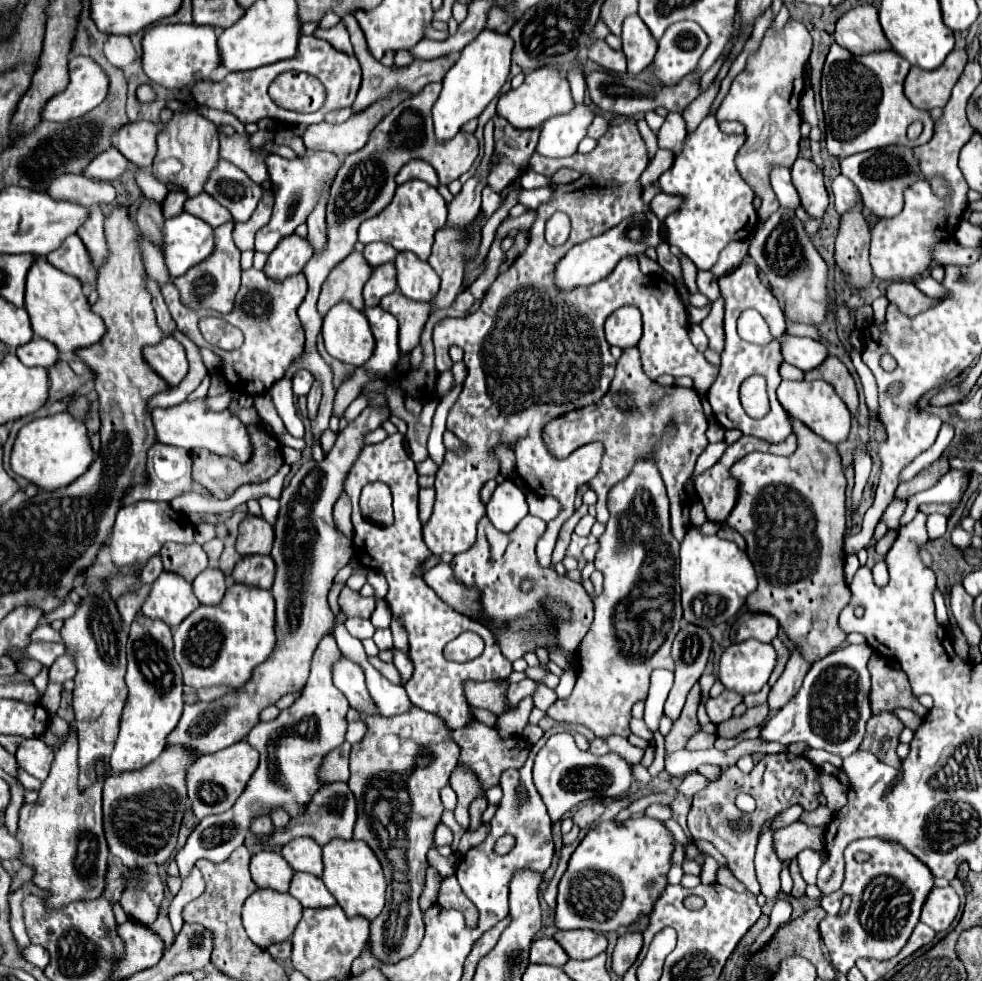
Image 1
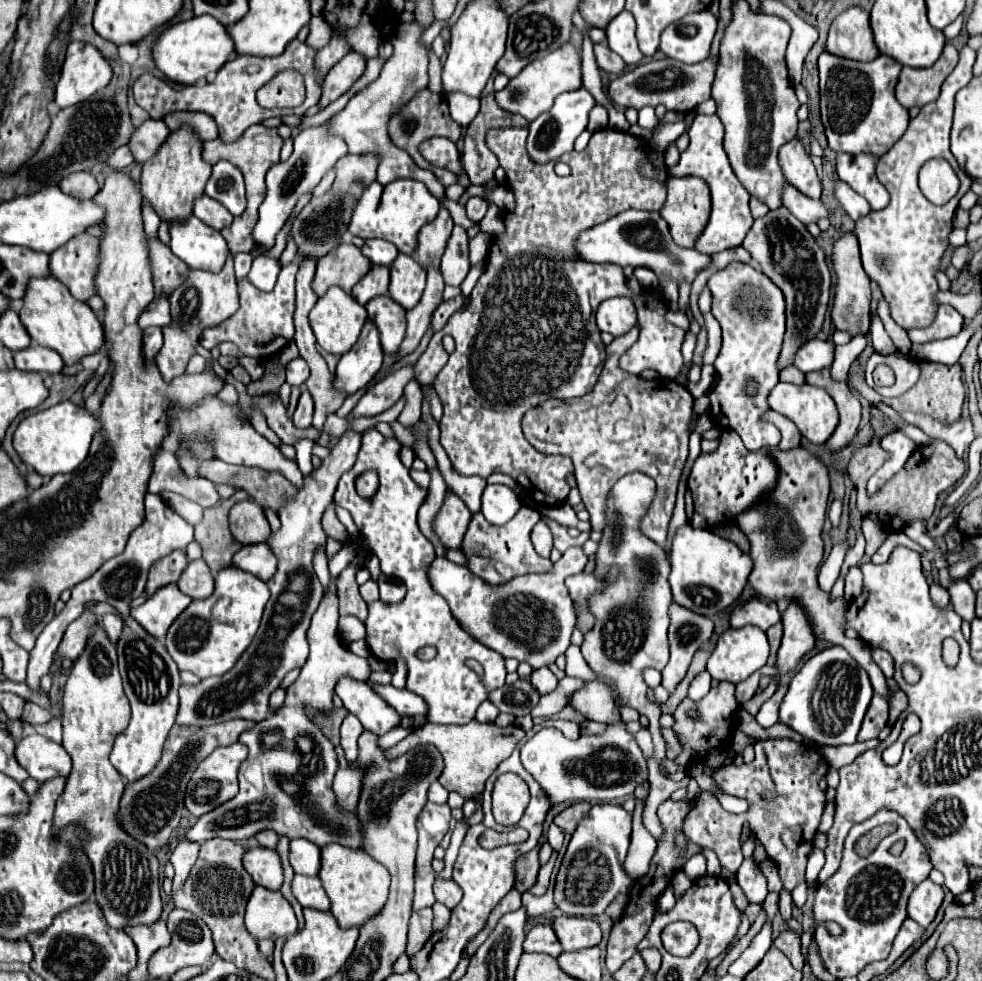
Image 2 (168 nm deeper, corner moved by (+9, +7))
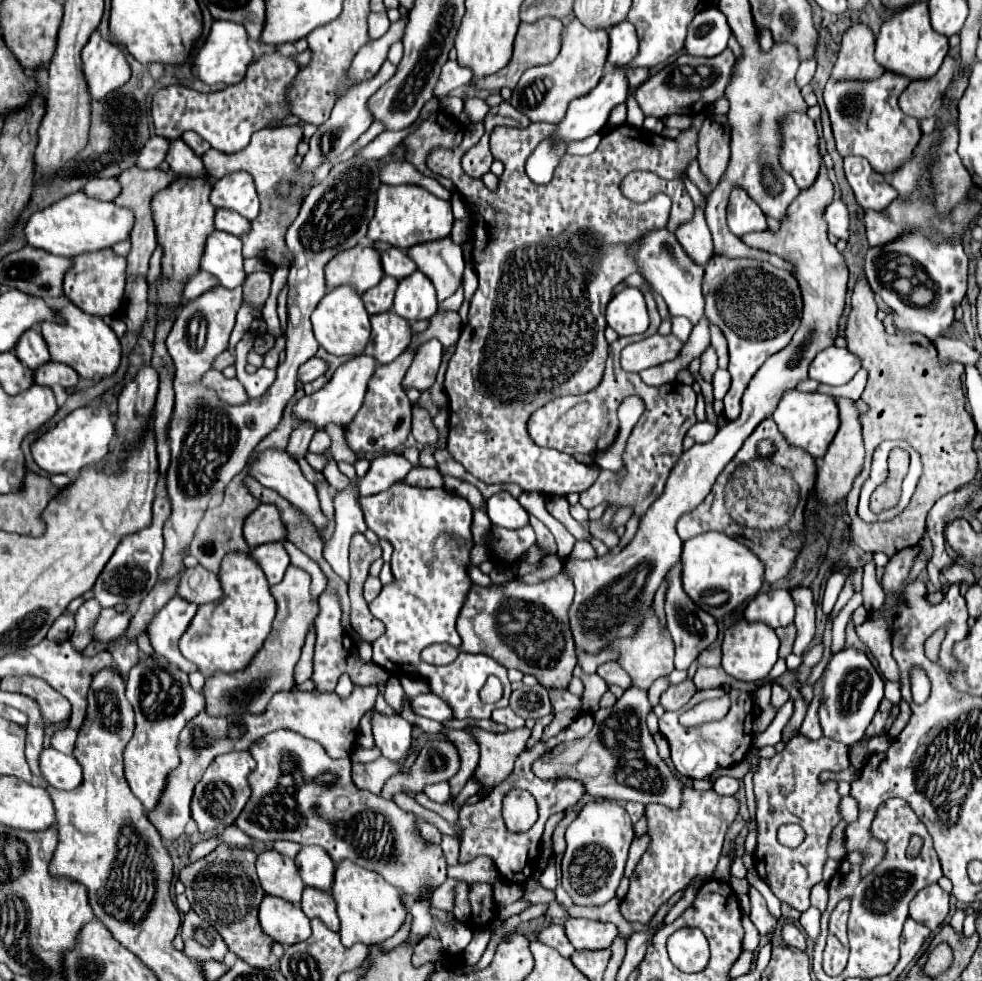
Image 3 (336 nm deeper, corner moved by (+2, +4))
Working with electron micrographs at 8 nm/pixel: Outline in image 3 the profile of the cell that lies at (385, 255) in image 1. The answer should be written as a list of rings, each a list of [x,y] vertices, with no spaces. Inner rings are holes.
[[[390,248],[386,252],[380,254],[380,260],[382,260],[382,268],[388,276],[394,276],[396,280],[402,280],[406,276],[410,276],[416,266],[414,262],[408,258],[406,250],[398,250],[398,248]]]

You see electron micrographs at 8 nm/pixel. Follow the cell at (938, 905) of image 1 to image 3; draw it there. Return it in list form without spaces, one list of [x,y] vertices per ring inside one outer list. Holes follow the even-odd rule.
[[[930,884],[916,894],[910,902],[910,918],[924,924],[930,930],[936,930],[948,914],[948,894],[938,886]]]

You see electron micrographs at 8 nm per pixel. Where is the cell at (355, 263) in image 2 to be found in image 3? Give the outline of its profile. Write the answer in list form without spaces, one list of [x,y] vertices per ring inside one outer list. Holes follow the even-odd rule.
[[[354,246],[350,250],[338,252],[338,256],[326,266],[326,288],[348,284],[364,294],[368,288],[376,286],[384,276],[380,264],[380,252],[370,246]]]

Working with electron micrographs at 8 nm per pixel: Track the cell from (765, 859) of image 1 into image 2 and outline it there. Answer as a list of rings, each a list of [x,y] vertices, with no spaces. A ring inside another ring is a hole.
[[[753,857],[745,859],[739,867],[739,871],[735,873],[735,879],[739,883],[739,887],[743,889],[745,897],[749,903],[763,903],[767,897],[767,883],[763,873],[759,871],[759,865],[755,863]]]

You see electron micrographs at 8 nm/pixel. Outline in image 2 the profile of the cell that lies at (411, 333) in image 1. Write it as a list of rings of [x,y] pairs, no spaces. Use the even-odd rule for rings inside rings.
[[[389,295],[371,299],[371,303],[367,303],[365,309],[379,331],[381,349],[385,353],[395,353],[405,335],[405,309],[395,305]]]

